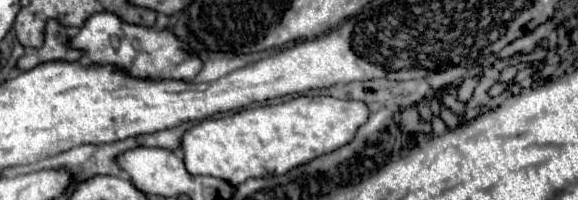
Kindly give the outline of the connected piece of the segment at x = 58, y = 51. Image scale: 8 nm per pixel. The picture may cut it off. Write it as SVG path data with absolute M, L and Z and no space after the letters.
M49 20L45 24L45 44L39 50L27 52L17 60L19 70L31 70L41 62L77 62L83 54L79 50L71 50L67 46L67 36L63 26L57 20Z

